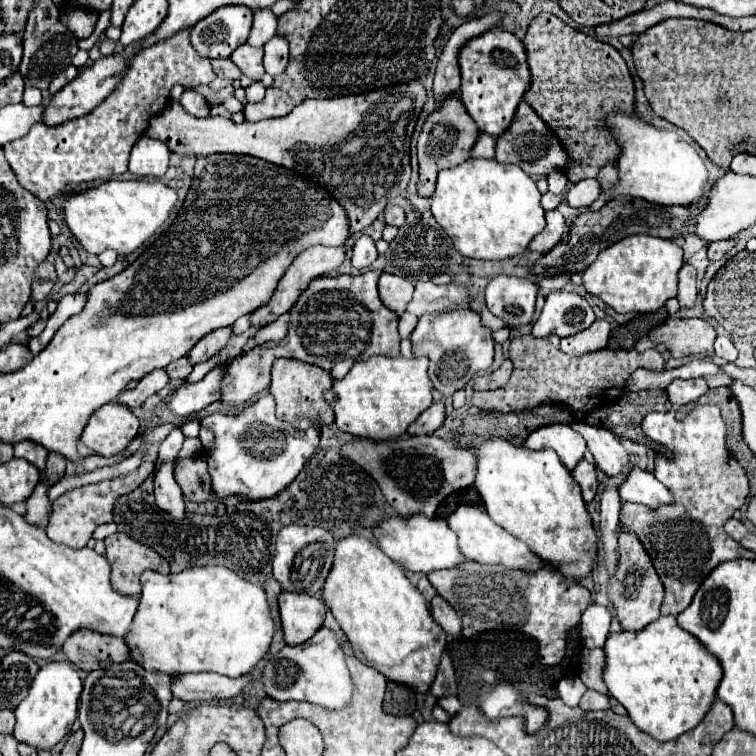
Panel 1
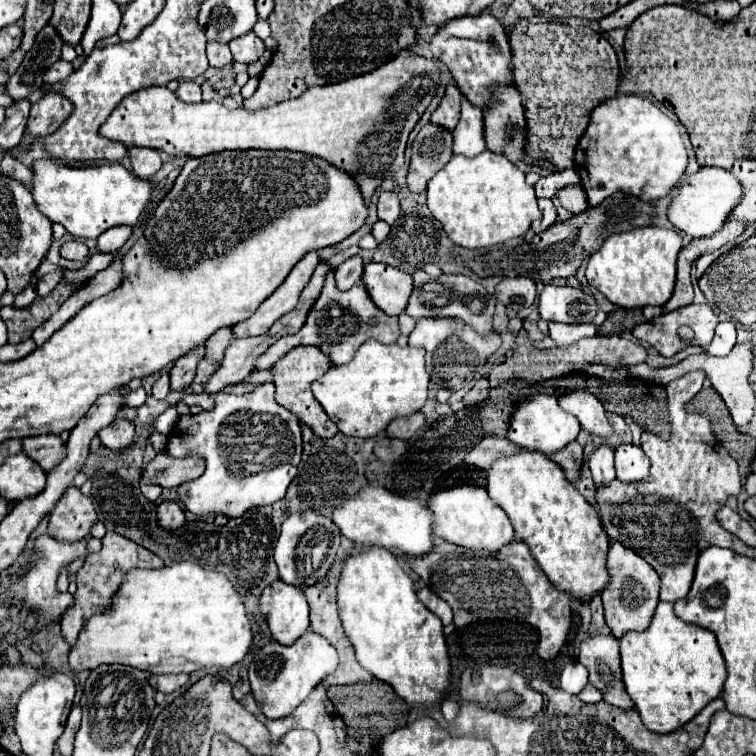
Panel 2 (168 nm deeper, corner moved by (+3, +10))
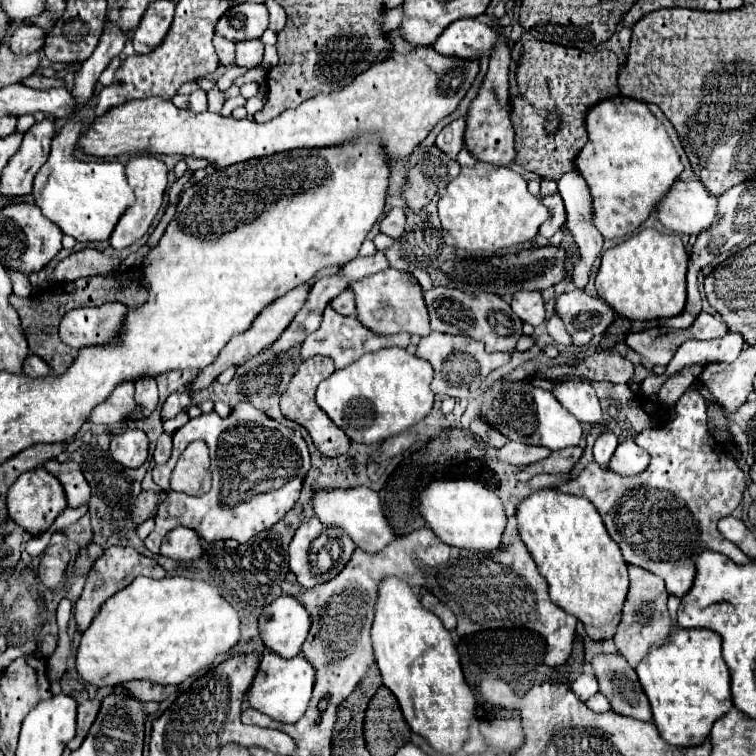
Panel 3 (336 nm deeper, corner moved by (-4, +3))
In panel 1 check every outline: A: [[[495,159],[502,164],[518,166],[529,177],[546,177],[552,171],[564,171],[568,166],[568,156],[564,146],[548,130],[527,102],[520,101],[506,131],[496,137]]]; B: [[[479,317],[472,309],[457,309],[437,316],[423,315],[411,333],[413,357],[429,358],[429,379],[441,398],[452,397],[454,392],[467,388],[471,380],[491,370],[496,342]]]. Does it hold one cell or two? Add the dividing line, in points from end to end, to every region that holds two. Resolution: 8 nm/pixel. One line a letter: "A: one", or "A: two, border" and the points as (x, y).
A: one
B: one

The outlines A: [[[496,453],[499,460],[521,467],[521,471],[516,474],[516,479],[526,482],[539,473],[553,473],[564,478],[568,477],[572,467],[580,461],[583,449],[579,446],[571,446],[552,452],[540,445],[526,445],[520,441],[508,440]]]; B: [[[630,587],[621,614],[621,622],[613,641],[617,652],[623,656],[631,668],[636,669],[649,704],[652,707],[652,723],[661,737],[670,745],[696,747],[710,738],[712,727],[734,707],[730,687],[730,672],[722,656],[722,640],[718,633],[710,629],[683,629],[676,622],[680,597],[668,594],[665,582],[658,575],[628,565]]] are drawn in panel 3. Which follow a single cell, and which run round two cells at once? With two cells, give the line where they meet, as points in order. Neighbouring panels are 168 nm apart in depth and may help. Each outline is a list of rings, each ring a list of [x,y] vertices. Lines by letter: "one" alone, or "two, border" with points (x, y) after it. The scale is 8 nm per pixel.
A: two, border (552, 452), (544, 458), (524, 465), (521, 468)
B: two, border (668, 594), (666, 608), (673, 627), (669, 639), (658, 646), (653, 646), (636, 668)

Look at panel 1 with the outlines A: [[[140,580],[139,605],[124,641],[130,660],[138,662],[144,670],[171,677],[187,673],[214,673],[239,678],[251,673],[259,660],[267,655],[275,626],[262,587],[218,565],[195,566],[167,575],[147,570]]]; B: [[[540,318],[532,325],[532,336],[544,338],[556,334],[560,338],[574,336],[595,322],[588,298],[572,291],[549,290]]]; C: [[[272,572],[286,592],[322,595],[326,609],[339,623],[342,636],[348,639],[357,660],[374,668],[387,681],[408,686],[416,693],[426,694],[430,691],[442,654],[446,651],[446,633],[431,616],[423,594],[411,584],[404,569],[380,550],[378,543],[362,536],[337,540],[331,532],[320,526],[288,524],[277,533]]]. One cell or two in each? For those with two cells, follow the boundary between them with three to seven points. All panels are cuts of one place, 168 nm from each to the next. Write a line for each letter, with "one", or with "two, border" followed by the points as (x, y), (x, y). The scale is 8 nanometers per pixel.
A: one
B: one
C: two, border (337, 540), (334, 546), (332, 566), (326, 576), (321, 593)

